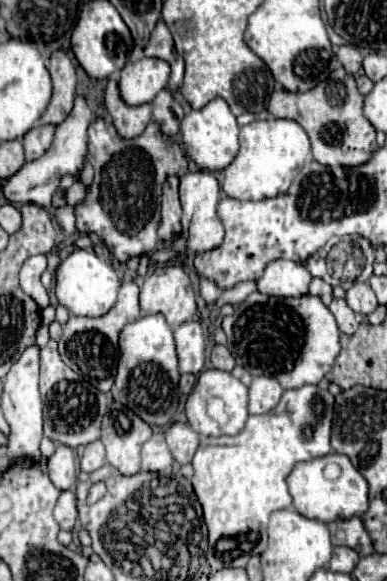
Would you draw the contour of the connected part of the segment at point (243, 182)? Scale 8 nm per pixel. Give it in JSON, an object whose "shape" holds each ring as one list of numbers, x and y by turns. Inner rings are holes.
{"shape":[[268,118,268,120,254,120,246,126,240,128,240,152,232,160,230,166,224,168,224,180,222,180,222,190,226,196,234,200,264,200,264,198,274,198,284,194,292,180,298,176,306,160,310,158,310,142,308,134,302,130,302,126,294,120,278,120,278,118]]}

